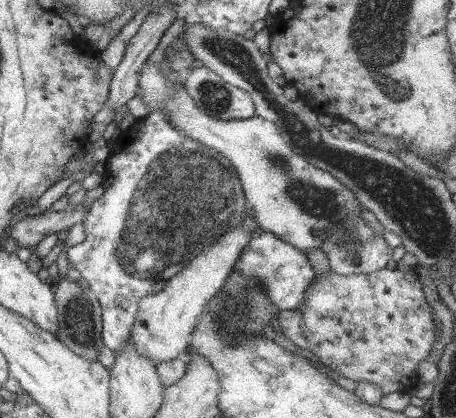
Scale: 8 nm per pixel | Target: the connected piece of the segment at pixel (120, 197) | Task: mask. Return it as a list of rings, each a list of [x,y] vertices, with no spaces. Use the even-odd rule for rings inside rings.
[[[153,110],[145,118],[135,120],[131,126],[122,128],[120,136],[116,139],[115,144],[111,148],[111,152],[107,158],[109,165],[106,168],[106,176],[113,175],[115,180],[111,186],[105,189],[104,194],[97,198],[88,208],[88,214],[85,220],[82,221],[85,231],[85,241],[71,247],[67,251],[67,260],[70,267],[79,271],[84,280],[87,280],[88,288],[93,291],[95,297],[99,301],[102,310],[102,338],[103,343],[116,356],[117,352],[129,342],[132,341],[131,326],[135,317],[137,317],[137,307],[139,301],[154,292],[162,283],[171,279],[183,271],[193,259],[197,259],[201,253],[213,245],[219,236],[225,235],[229,228],[235,227],[243,218],[244,213],[249,210],[249,205],[246,203],[244,189],[238,178],[238,173],[233,167],[233,164],[221,153],[215,149],[202,144],[200,141],[182,134],[175,126],[172,126],[168,115],[163,110]]]

